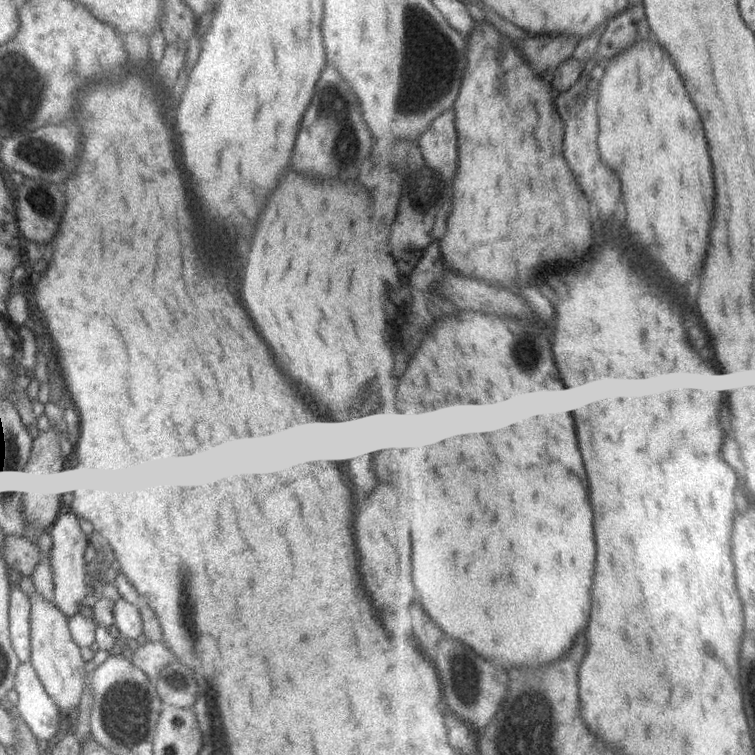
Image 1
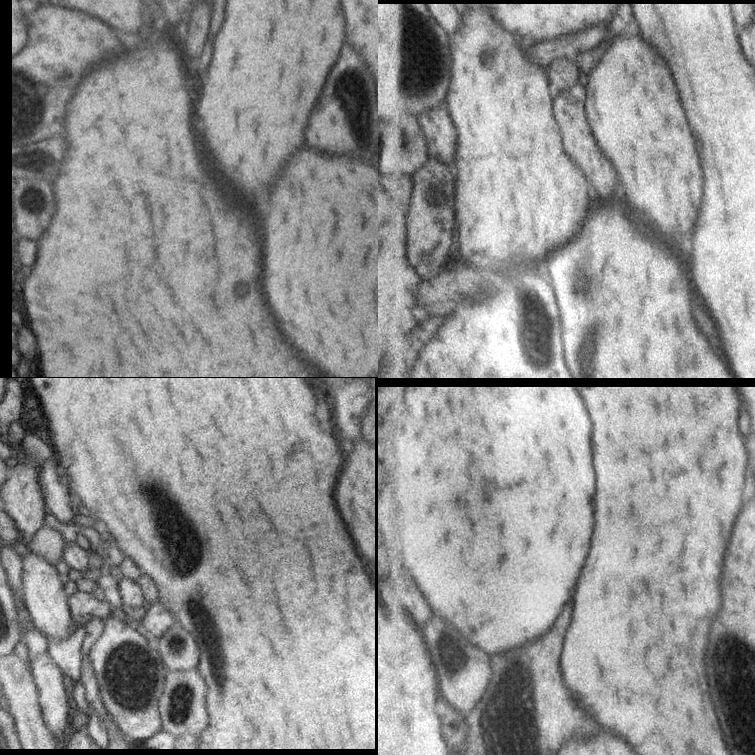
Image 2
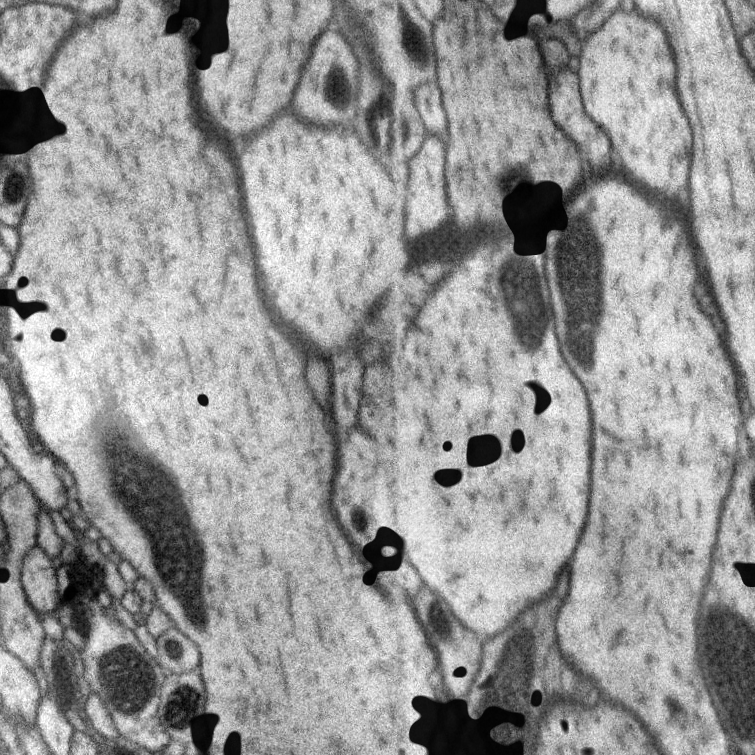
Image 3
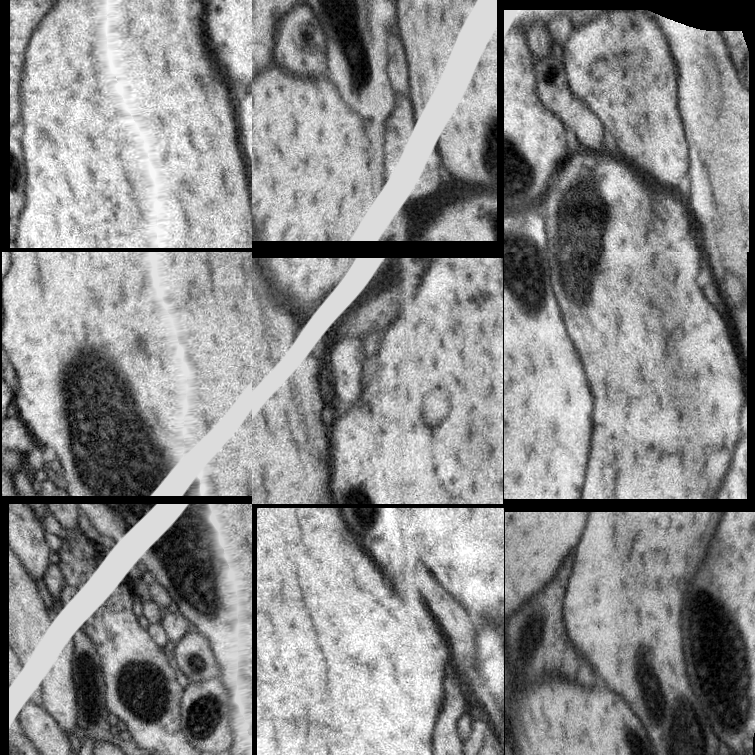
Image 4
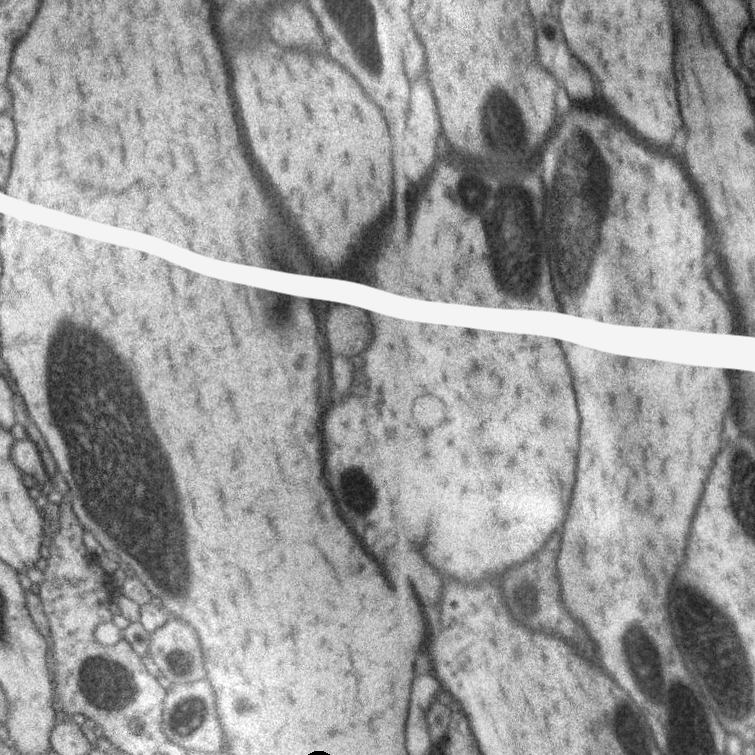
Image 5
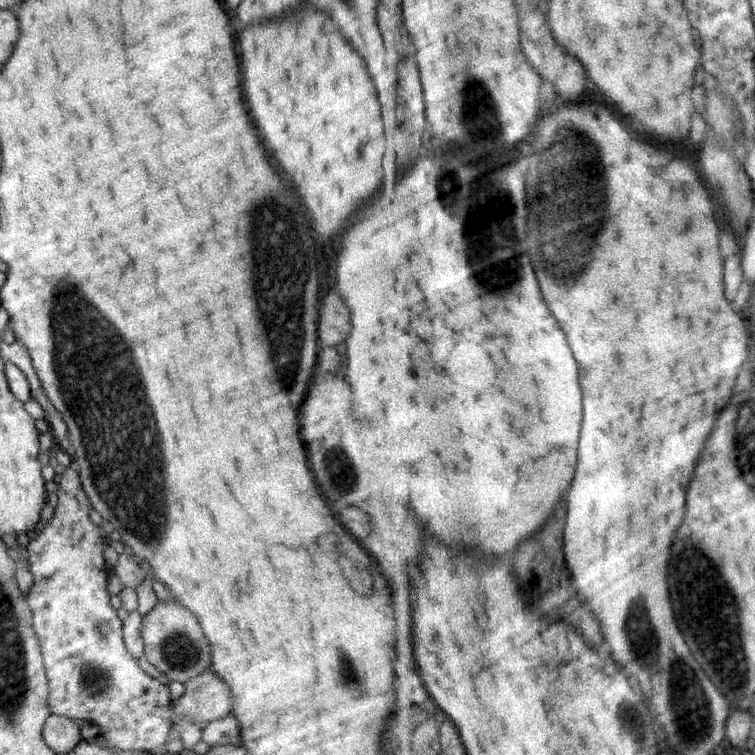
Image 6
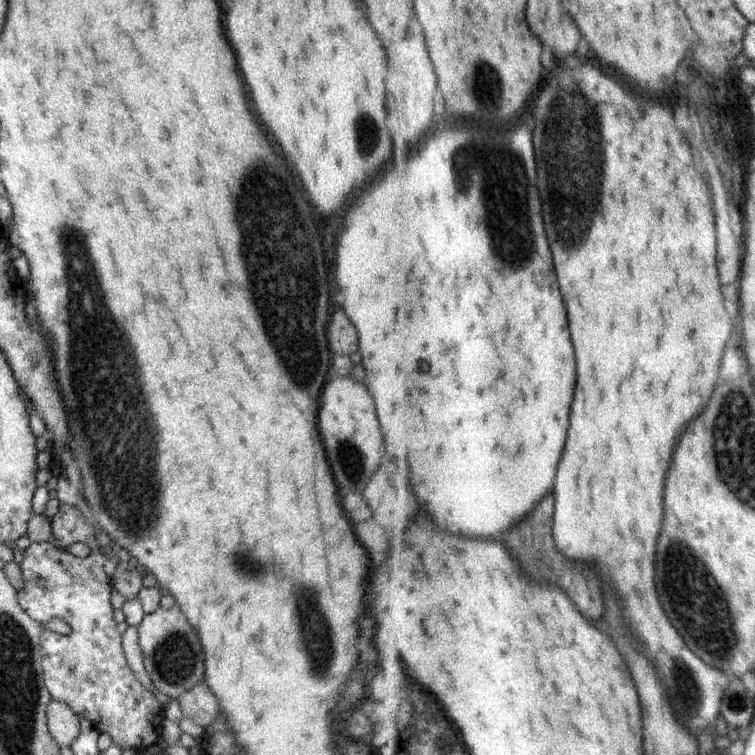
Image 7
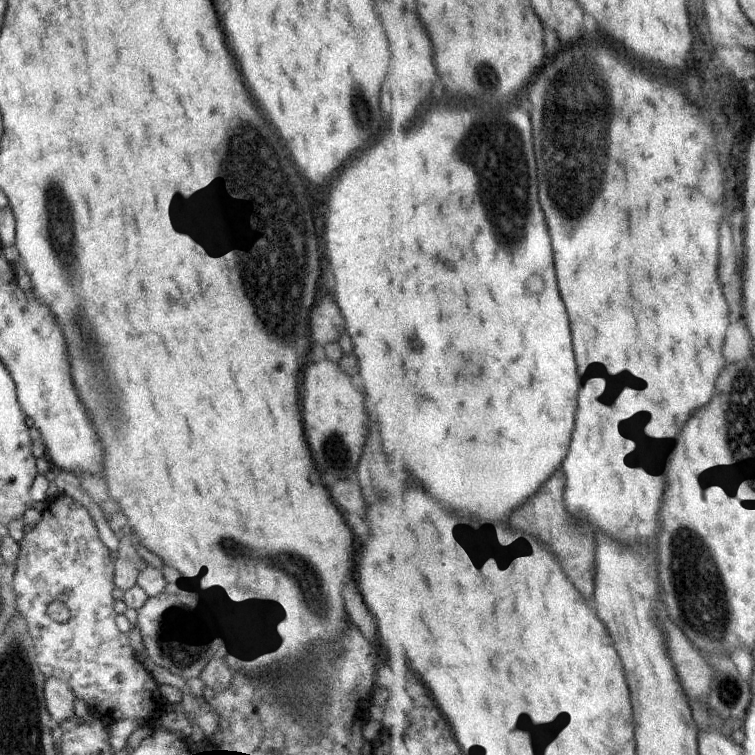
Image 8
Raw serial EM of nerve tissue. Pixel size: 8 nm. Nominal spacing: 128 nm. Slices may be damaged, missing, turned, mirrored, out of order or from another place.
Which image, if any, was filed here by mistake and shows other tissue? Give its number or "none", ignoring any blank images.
none

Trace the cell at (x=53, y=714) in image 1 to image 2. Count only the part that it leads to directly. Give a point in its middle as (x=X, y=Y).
(x=49, y=678)

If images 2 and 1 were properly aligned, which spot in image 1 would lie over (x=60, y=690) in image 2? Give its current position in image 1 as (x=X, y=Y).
(x=49, y=721)

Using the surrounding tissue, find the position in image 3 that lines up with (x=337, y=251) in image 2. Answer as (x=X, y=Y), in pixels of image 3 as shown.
(x=326, y=252)

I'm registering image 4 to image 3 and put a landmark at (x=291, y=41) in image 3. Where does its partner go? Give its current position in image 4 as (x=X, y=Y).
(x=280, y=25)

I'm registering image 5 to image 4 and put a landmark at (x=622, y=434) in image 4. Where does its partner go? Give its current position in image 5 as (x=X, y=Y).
(x=610, y=457)

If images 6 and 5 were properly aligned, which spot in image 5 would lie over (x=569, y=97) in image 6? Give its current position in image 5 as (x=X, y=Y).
(x=575, y=83)

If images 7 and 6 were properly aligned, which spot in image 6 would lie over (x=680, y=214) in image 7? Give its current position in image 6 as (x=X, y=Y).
(x=692, y=230)

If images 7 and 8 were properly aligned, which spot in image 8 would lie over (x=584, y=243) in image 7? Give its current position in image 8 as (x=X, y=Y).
(x=583, y=250)

